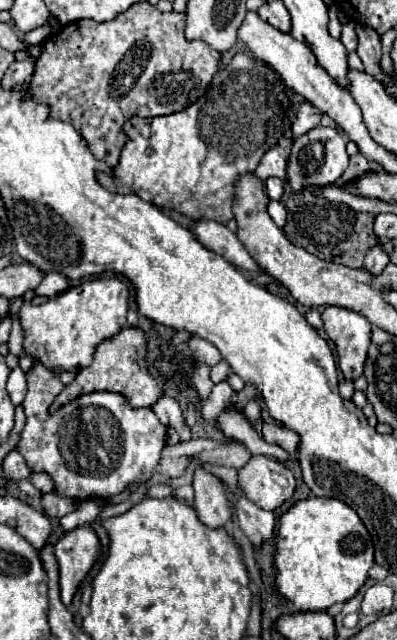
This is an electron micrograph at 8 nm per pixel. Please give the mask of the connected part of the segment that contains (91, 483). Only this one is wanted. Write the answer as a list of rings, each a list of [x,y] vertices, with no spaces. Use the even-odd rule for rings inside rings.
[[[34,362],[34,366],[26,372],[28,394],[22,402],[26,412],[26,426],[22,430],[20,442],[16,450],[24,456],[28,468],[32,472],[44,472],[54,482],[54,492],[62,498],[72,500],[106,500],[114,494],[120,494],[128,484],[136,490],[140,484],[152,478],[152,472],[158,466],[160,452],[166,444],[166,426],[158,420],[152,408],[132,408],[128,398],[118,392],[92,392],[82,394],[78,400],[72,400],[58,410],[50,412],[54,398],[62,392],[64,384],[58,374],[48,370],[42,362]]]

